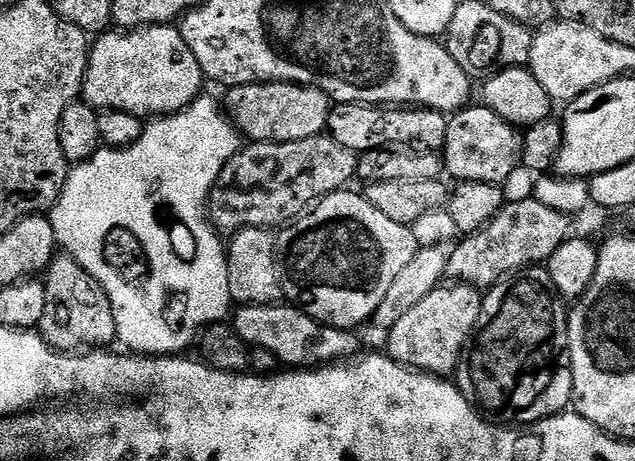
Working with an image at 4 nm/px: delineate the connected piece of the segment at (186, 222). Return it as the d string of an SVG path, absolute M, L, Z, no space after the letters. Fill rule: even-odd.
M203 87L196 88L195 92L192 93L187 101L180 107L173 109L167 114L155 115L150 119L144 120L139 126L137 139L133 139L133 143L125 144L121 148L100 145L98 149L94 149L86 156L71 159L66 162L63 170L63 186L59 192L58 199L55 200L55 204L52 205L49 210L49 216L51 226L54 227L56 234L58 234L62 240L64 237L64 239L72 245L70 248L74 250L77 257L77 252L79 252L80 258L78 257L78 260L85 266L86 272L90 274L108 294L116 289L120 289L121 283L111 278L111 273L107 273L107 269L103 269L103 241L106 239L107 233L111 233L111 229L127 229L129 232L135 233L135 237L139 237L139 245L143 245L143 253L147 253L147 281L143 281L143 285L129 285L124 290L126 312L123 317L126 322L131 324L131 329L125 330L123 337L131 344L128 346L130 346L132 350L145 353L162 353L164 351L174 350L176 348L174 345L182 339L183 333L189 332L190 334L192 330L204 322L210 322L212 318L224 308L225 300L223 301L223 297L225 298L225 282L227 279L225 275L225 263L223 262L225 233L219 230L221 221L217 216L215 200L219 190L219 184L223 181L225 171L227 171L229 167L233 167L233 163L237 163L237 159L241 159L241 155L245 155L249 148L249 142L238 129L236 122L234 125L229 119L226 100L228 101L228 98L224 96L222 92L208 91Z

